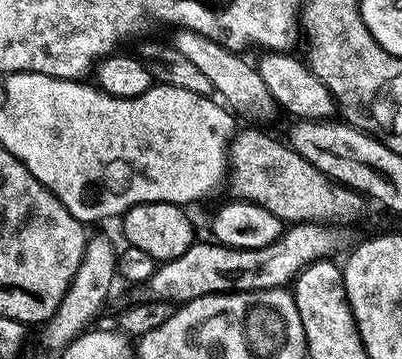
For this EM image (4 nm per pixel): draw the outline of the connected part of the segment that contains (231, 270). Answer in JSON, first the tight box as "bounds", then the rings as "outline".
{"bounds":[147,222,349,306],"outline":[[[292,222],[278,239],[270,242],[270,246],[261,248],[231,248],[215,242],[193,242],[186,254],[163,261],[157,267],[147,282],[147,295],[153,300],[166,300],[179,306],[217,292],[283,288],[291,285],[303,268],[319,260],[331,260],[337,255],[335,252],[343,253],[349,247],[348,236],[340,228],[343,227],[332,222]]]}

